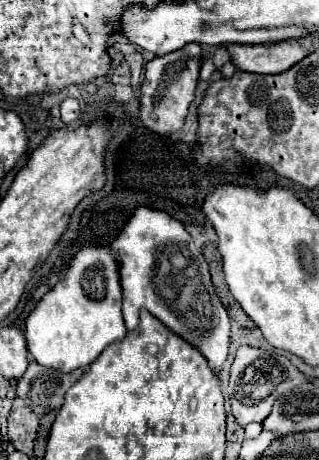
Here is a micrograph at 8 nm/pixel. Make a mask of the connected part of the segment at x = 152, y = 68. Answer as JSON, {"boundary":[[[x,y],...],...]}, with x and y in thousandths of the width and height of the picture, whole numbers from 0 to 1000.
{"boundary":[[[586,96],[549,117],[517,117],[511,126],[480,126],[455,143],[455,174],[442,183],[442,230],[436,230],[436,261],[455,278],[467,278],[486,291],[530,296],[555,287],[580,270],[586,239],[605,222],[605,200],[624,174],[624,148],[630,148],[630,100],[624,96]]]}

